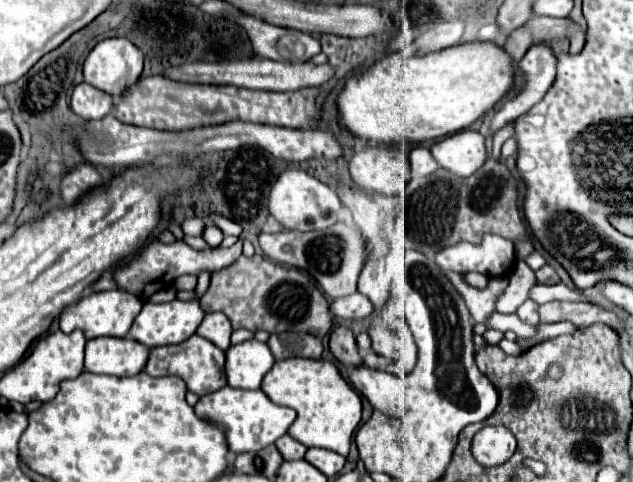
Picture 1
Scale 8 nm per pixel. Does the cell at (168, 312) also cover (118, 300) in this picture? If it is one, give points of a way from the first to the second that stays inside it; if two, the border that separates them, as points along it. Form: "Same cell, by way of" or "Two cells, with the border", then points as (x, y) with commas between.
Two cells, with the border (127, 337), (127, 333), (135, 317), (141, 312), (145, 301)

